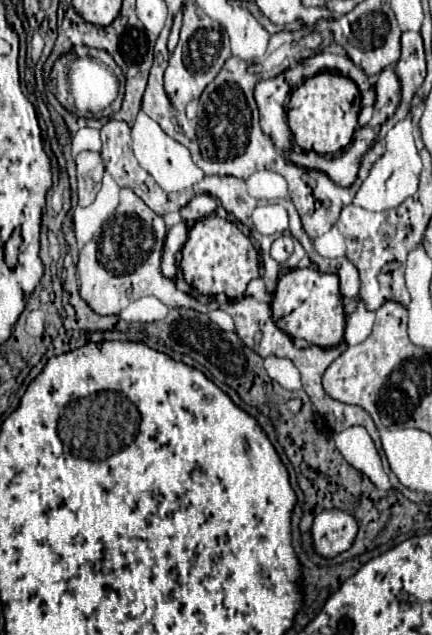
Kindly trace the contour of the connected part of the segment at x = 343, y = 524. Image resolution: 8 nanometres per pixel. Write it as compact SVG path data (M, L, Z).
M325 510L321 512L311 528L315 550L331 558L343 550L347 550L357 534L357 522L351 514L343 510Z

